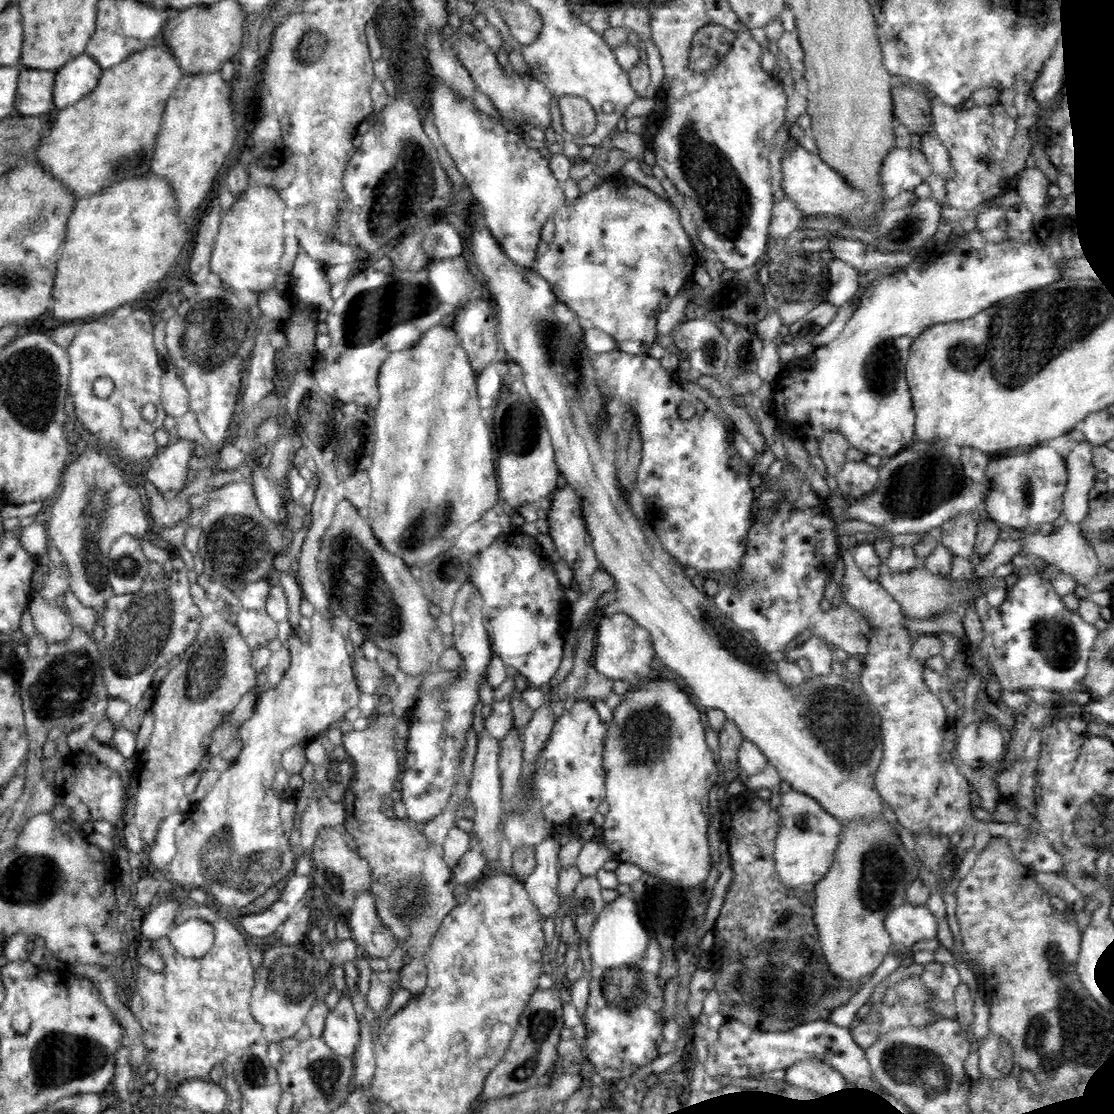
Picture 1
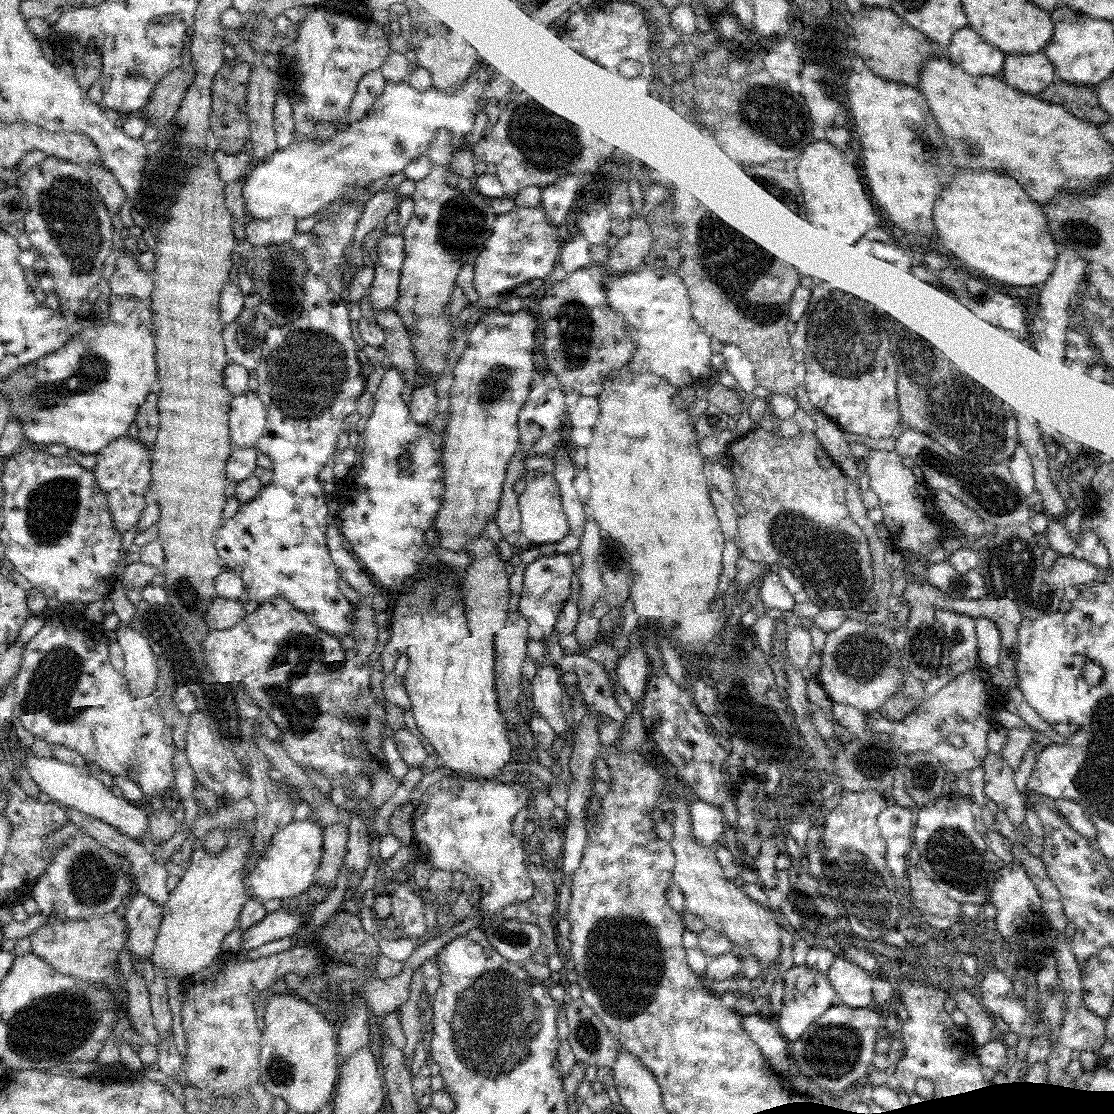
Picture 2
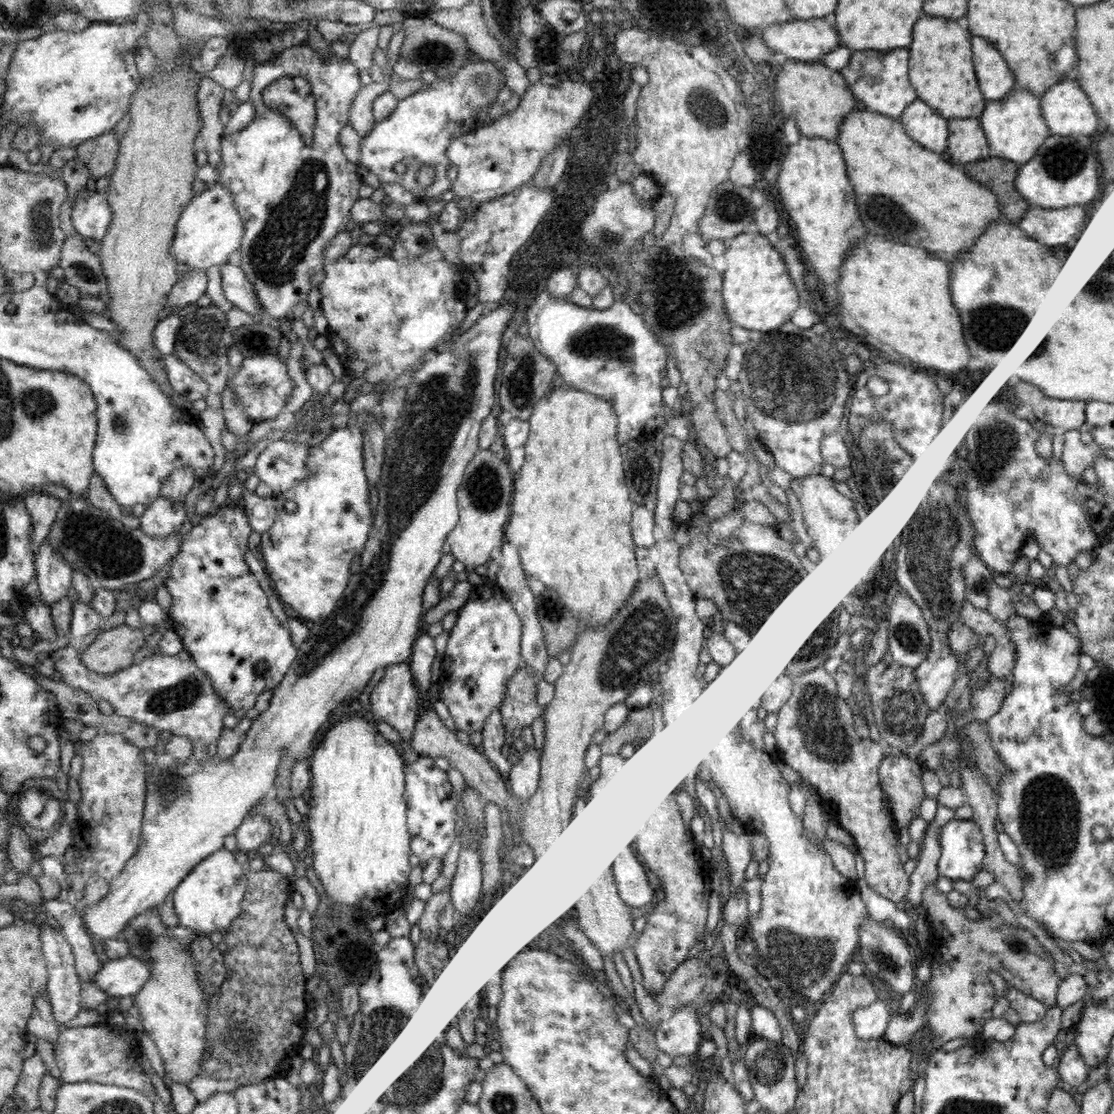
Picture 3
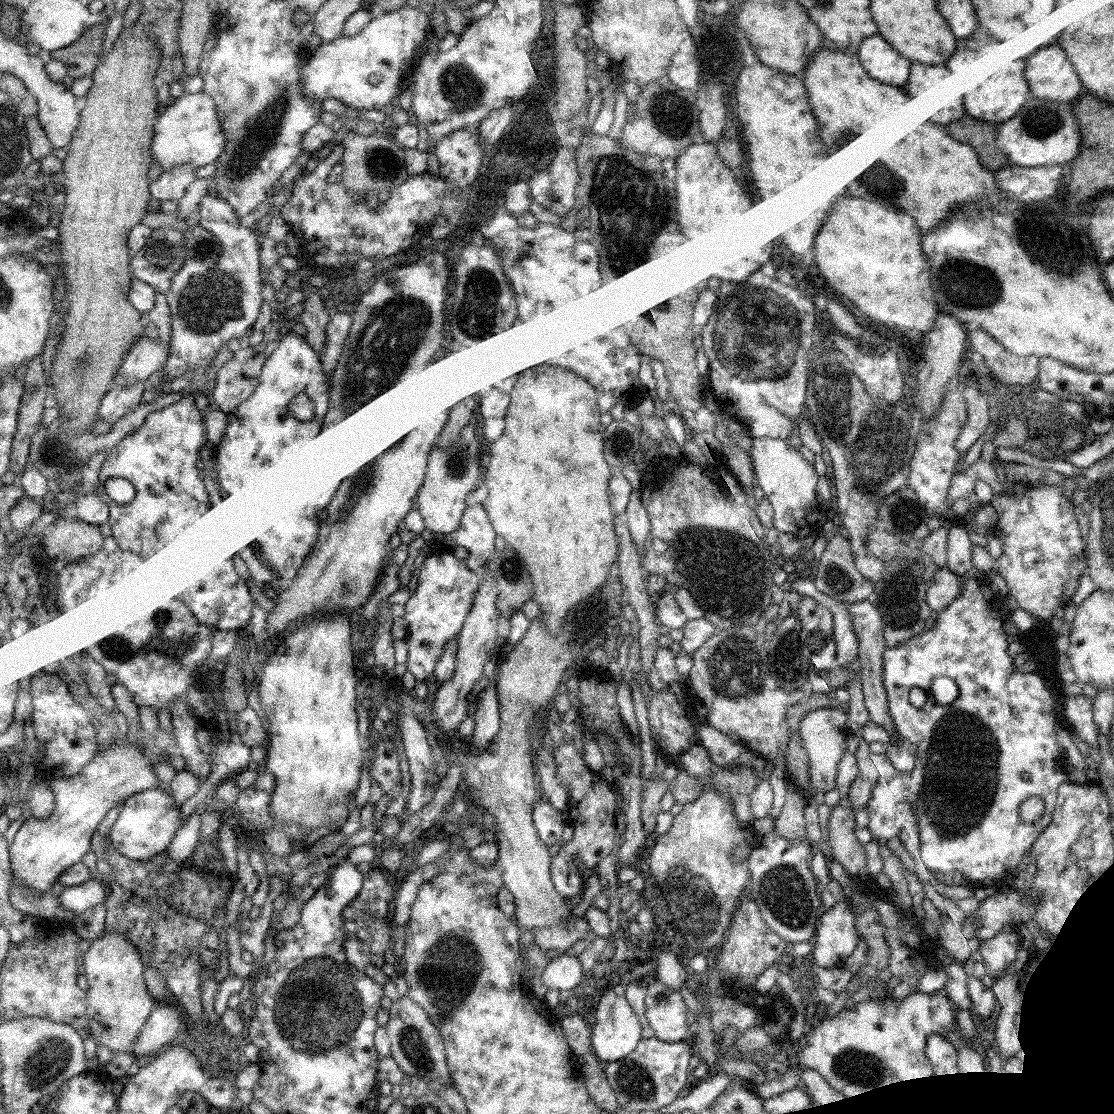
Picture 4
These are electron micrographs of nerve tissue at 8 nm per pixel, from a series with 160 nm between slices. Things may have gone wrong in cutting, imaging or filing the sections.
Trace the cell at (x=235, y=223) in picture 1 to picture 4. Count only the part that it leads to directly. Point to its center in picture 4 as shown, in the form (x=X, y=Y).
(x=714, y=212)

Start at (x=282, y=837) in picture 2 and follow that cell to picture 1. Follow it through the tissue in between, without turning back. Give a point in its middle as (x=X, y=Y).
(x=803, y=847)

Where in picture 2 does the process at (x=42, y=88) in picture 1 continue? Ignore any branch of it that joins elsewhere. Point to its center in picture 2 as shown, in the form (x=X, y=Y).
(x=1030, y=73)

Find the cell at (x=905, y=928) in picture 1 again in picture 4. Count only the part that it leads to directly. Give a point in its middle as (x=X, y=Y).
(x=76, y=900)

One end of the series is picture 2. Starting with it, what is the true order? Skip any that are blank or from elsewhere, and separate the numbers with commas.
2, 4, 3, 1

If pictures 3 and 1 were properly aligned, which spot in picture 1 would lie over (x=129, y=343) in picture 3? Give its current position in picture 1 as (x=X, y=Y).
(x=873, y=289)

